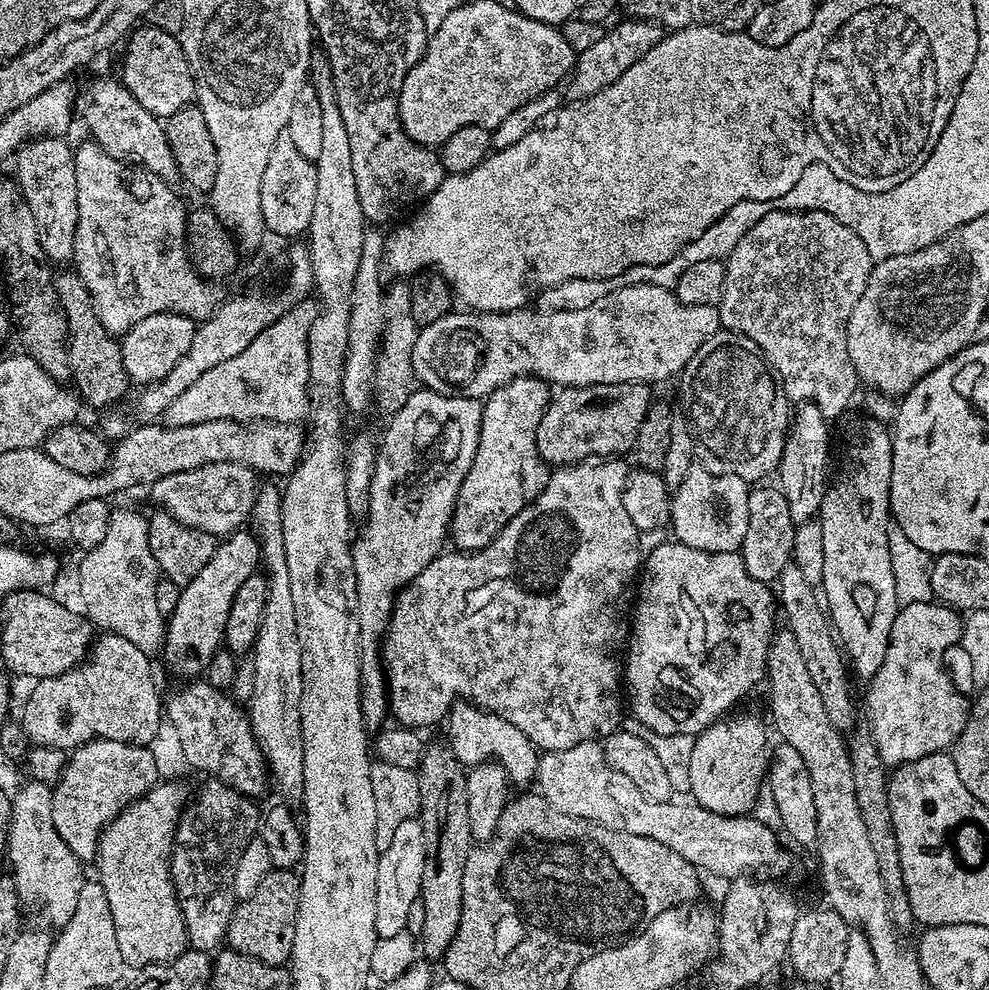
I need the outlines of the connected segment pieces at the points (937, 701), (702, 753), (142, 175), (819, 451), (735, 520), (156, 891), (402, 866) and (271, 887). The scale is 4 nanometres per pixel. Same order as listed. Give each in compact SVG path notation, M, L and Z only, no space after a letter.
M914 602L913 604L905 604L899 609L894 618L894 626L890 630L890 642L886 650L886 659L883 660L882 666L878 666L876 673L867 681L868 684L868 720L867 727L872 730L872 737L878 746L878 754L882 758L882 762L886 766L899 766L901 764L909 764L923 756L934 756L943 753L945 750L951 749L956 743L956 739L962 734L962 730L968 722L968 715L964 712L963 701L958 696L953 695L953 690L949 687L948 680L941 677L939 672L940 651L944 648L944 644L948 644L950 640L956 640L961 635L962 616L955 608L949 608L947 604L933 602Z
M740 718L733 724L717 722L705 732L700 733L694 742L694 754L690 754L690 796L706 810L723 816L747 816L753 810L756 799L762 796L762 785L770 763L769 729L752 718Z
M95 142L75 149L78 184L78 218L73 248L75 271L92 296L102 326L113 334L130 331L144 318L159 312L199 317L204 308L205 281L192 266L184 235L186 207L163 175L156 175L132 162L112 158Z
M804 402L801 405L797 412L795 409L793 413L788 436L784 441L782 458L776 469L776 478L780 480L779 490L786 498L786 504L790 506L790 518L797 522L813 519L819 513L830 472L829 423L816 404Z
M693 463L692 469L682 480L682 486L674 489L672 499L672 517L670 528L676 531L676 536L681 545L694 550L706 550L707 552L734 552L744 545L746 538L746 526L748 525L748 493L749 481L738 478L734 474L720 474L713 472L711 467Z
M153 790L125 808L100 836L98 882L106 890L110 914L114 914L114 934L118 934L118 950L122 950L122 958L129 969L143 970L149 964L168 964L190 948L180 903L176 900L176 887L172 885L172 844L176 840L177 823L178 808L164 800L160 790Z
M419 819L407 820L394 830L394 838L383 845L378 862L378 886L374 898L374 926L379 939L394 938L405 931L410 918L410 906L420 899L422 874L430 864L430 844L424 841L424 828Z
M273 870L267 879L266 888L256 900L246 898L239 901L242 910L239 910L238 918L232 918L234 926L228 927L226 940L233 952L280 965L280 950L292 950L290 938L294 938L294 928L290 926L296 925L294 908L298 908L300 901L300 878L292 870Z

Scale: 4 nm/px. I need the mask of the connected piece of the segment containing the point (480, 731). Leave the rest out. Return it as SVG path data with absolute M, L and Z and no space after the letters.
M490 712L482 714L450 714L446 725L452 731L450 747L458 750L457 758L465 766L475 766L495 762L504 767L504 772L513 785L532 784L536 779L536 767L538 765L538 749L530 743L526 734L518 730L518 726L510 726L510 722L502 724L502 717L498 722L494 720L494 713L490 718Z

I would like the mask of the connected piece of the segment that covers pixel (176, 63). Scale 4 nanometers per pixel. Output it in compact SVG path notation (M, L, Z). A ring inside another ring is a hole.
M140 26L127 37L127 42L122 83L150 114L167 118L195 101L196 77L177 37L151 26Z

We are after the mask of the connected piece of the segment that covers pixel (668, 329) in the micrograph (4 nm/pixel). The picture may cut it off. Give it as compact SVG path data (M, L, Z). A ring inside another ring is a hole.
M632 285L593 302L584 310L542 314L531 307L513 312L453 310L446 318L423 325L412 354L417 381L429 391L483 401L503 384L520 376L549 380L555 386L584 388L588 384L646 384L679 377L694 358L698 346L721 331L720 309L710 305L684 305L671 288Z

